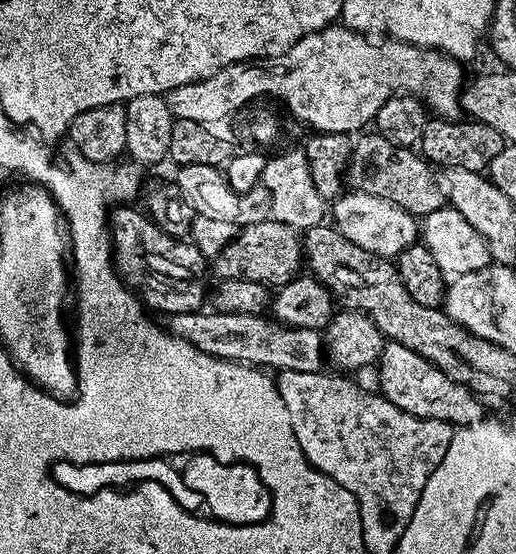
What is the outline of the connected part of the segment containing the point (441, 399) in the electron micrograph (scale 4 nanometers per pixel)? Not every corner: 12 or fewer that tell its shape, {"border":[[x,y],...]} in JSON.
{"border":[[386,342],[380,394],[415,417],[478,423],[482,400]]}

